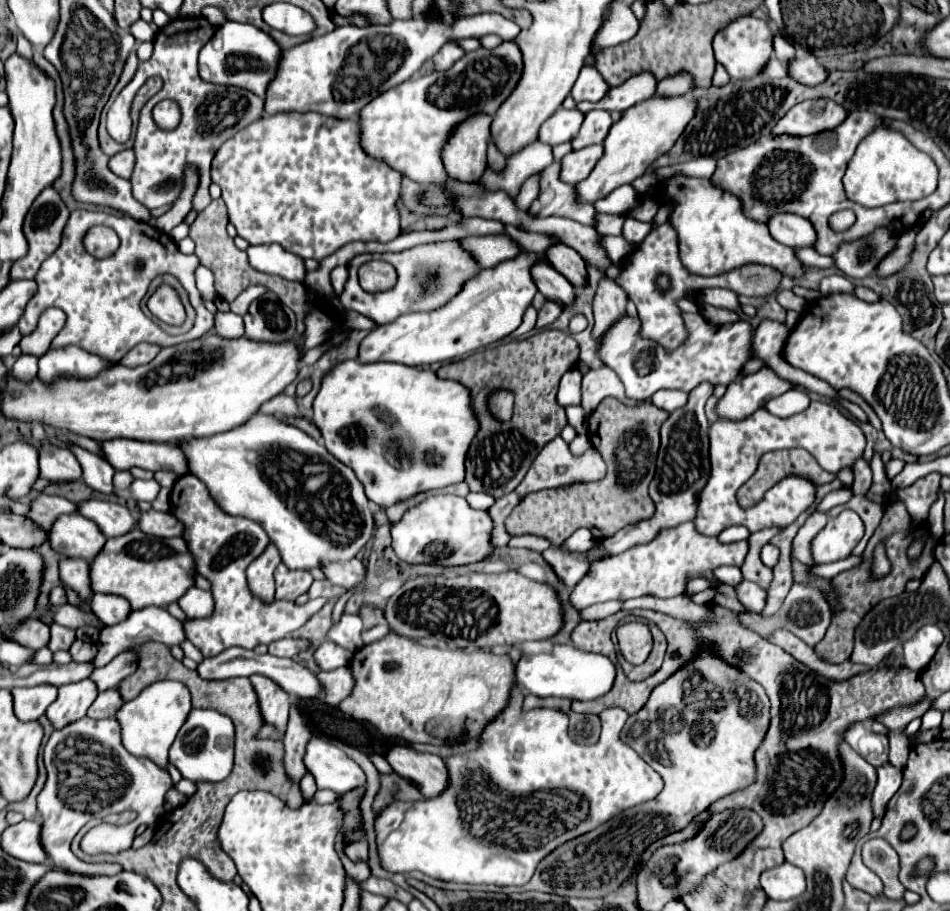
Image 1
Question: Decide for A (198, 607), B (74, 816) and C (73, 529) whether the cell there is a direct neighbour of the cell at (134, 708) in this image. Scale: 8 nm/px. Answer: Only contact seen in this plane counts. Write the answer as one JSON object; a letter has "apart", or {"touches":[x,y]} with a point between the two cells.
{"A":"apart","B":{"touches":[132,753]},"C":"apart"}

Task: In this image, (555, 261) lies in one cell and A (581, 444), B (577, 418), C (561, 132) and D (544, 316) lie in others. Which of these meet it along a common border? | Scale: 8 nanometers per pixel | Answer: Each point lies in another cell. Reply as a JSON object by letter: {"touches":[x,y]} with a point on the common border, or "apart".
{"A":"apart","B":"apart","C":"apart","D":"apart"}

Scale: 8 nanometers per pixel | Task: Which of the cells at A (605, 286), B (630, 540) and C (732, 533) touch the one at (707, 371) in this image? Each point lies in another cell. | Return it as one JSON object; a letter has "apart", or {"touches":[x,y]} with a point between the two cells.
{"A":{"touches":[610,327]},"B":{"touches":[699,384]},"C":"apart"}

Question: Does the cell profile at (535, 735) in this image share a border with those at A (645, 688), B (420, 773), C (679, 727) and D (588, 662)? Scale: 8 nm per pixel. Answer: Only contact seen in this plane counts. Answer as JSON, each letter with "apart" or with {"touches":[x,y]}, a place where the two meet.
{"A":{"touches":[616,706]},"B":{"touches":[447,779]},"C":{"touches":[610,817]},"D":{"touches":[520,687]}}

